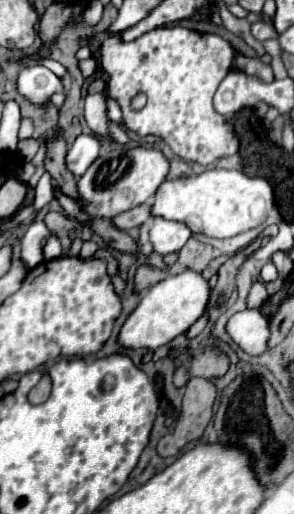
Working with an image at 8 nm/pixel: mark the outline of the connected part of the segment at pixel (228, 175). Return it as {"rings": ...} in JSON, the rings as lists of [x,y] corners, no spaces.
{"rings":[[[215,168],[189,178],[165,180],[155,192],[151,216],[183,222],[191,232],[203,232],[209,238],[231,238],[261,226],[267,220],[269,204],[273,206],[273,190],[269,190],[267,180],[249,178],[239,170]]]}

